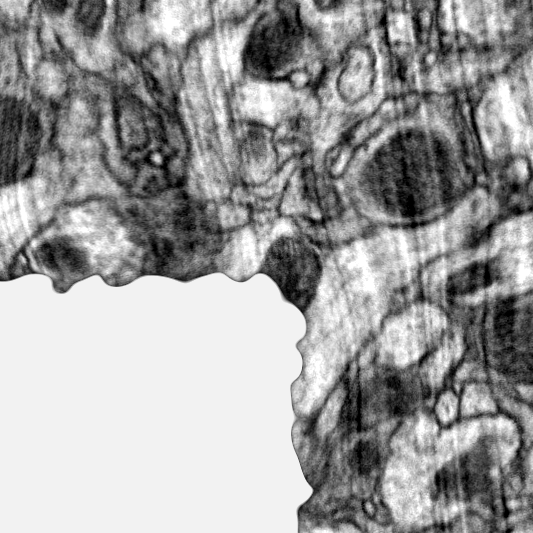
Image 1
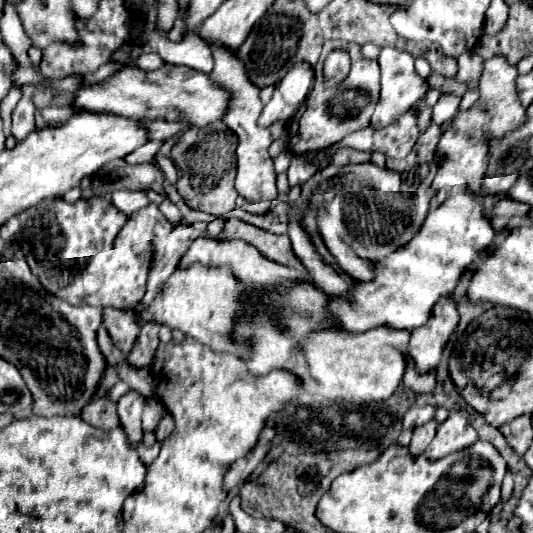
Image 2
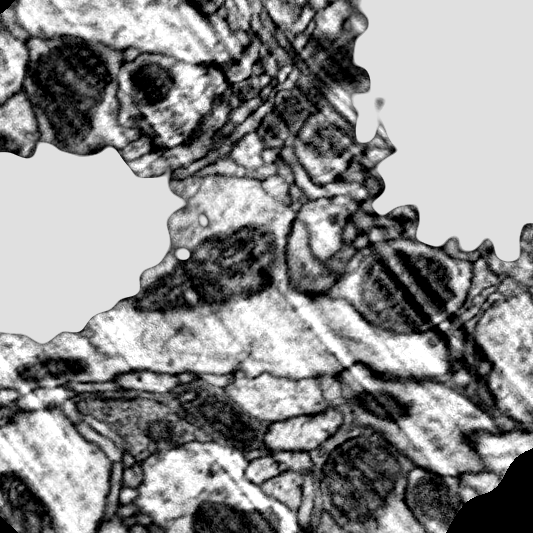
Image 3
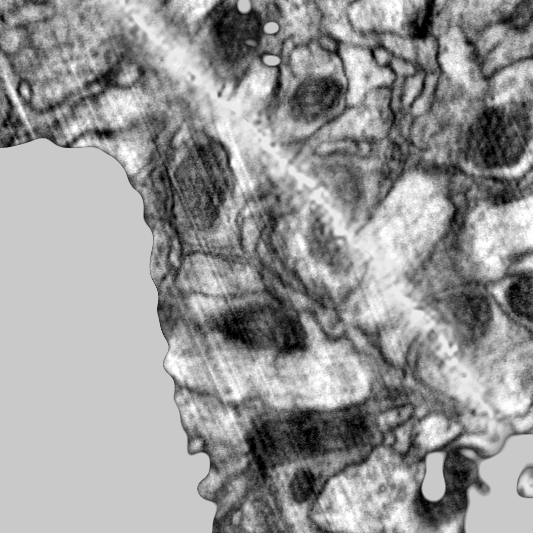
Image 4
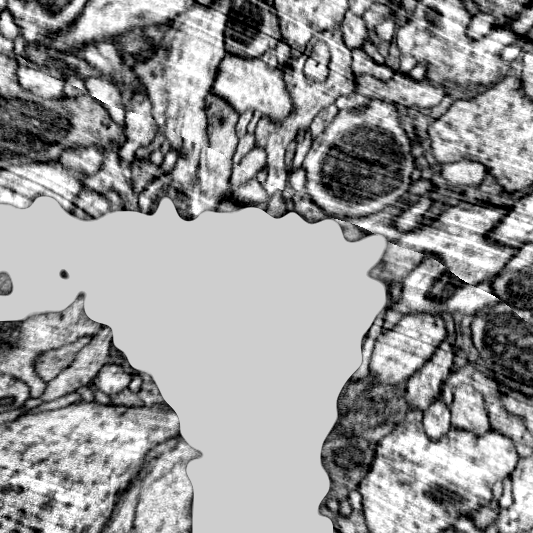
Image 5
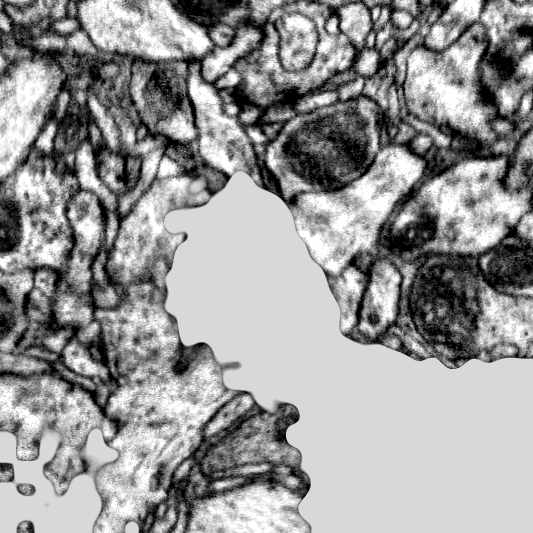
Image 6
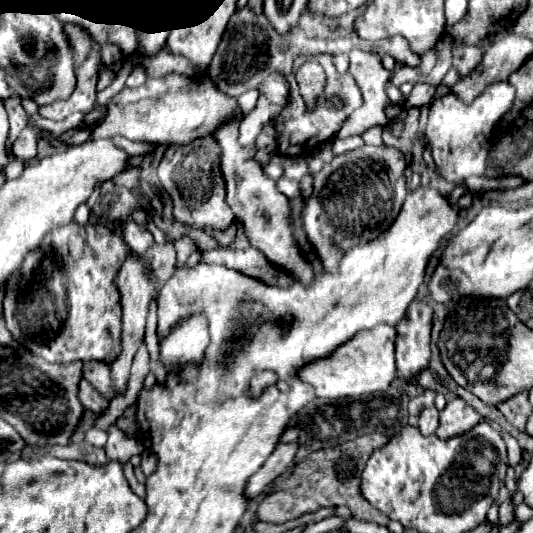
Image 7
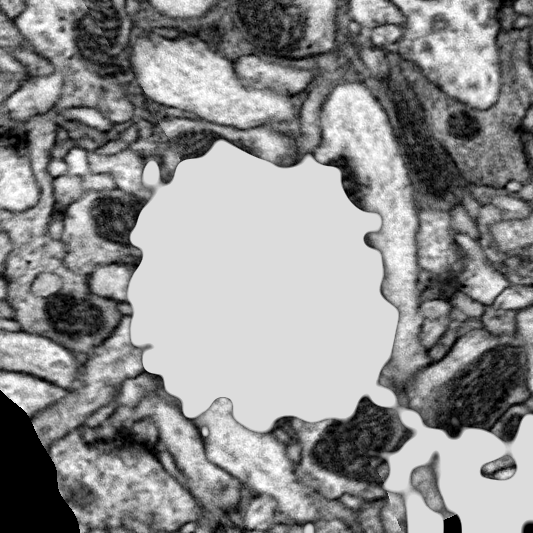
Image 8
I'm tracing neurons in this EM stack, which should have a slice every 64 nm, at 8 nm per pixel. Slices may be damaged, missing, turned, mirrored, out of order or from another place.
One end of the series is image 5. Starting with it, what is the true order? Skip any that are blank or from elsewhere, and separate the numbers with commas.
5, 1, 3, 6, 7, 2, 4, 8

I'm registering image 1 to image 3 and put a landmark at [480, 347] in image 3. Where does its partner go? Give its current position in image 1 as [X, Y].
[504, 160]

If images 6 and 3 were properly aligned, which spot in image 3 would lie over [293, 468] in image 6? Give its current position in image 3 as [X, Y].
[127, 454]

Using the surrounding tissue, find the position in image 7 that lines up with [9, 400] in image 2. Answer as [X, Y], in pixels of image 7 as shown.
[0, 449]

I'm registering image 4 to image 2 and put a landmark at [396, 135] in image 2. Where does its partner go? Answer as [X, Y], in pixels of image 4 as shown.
[373, 117]

